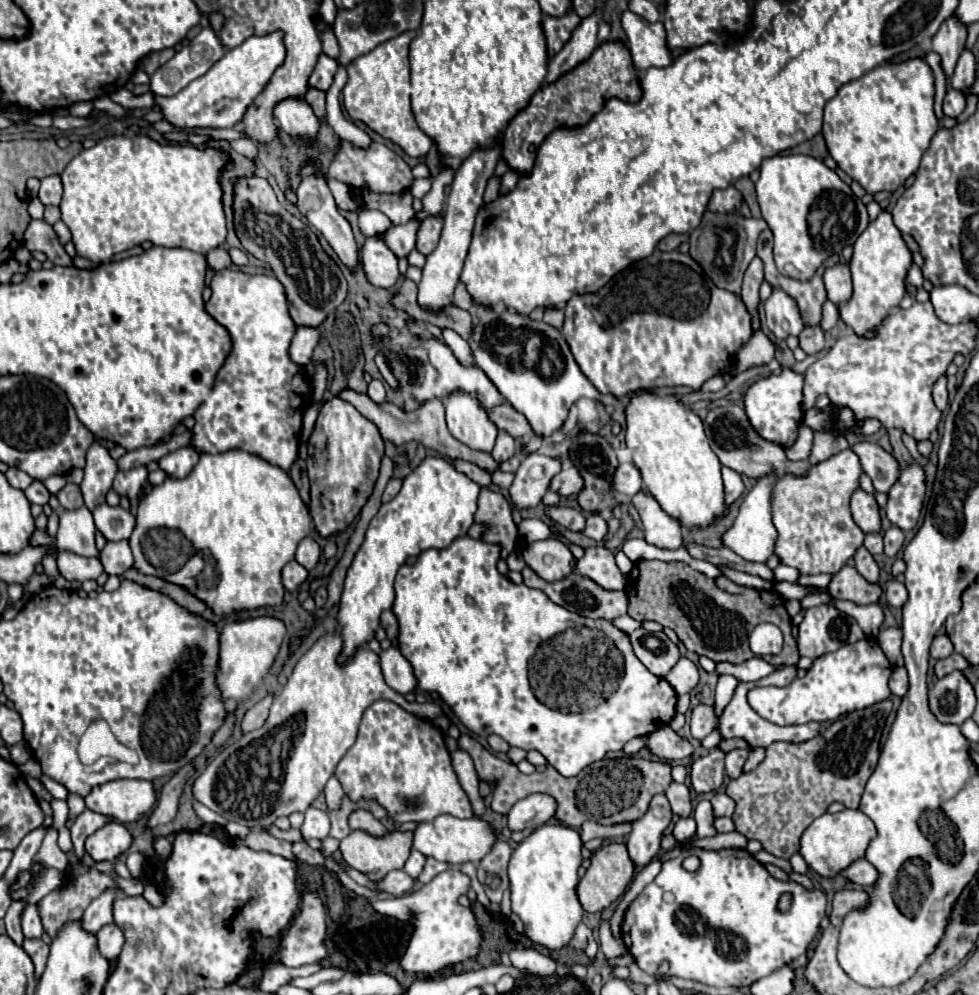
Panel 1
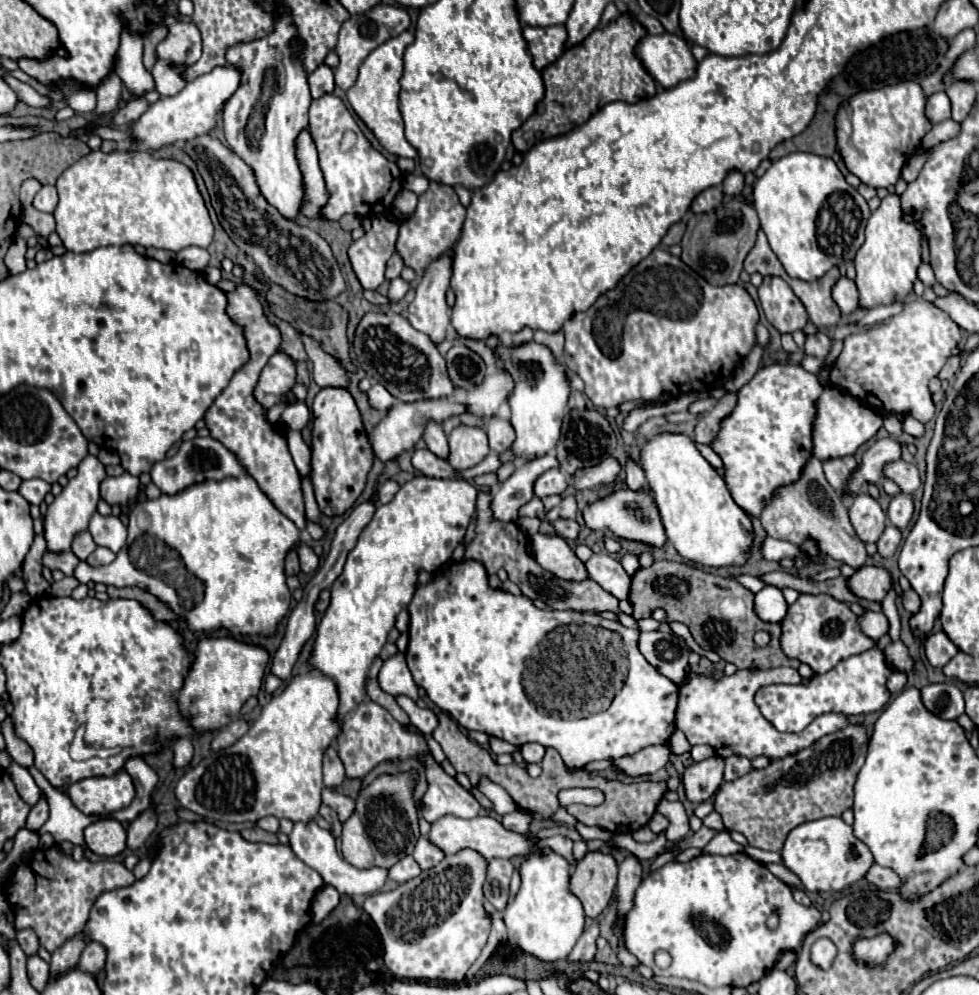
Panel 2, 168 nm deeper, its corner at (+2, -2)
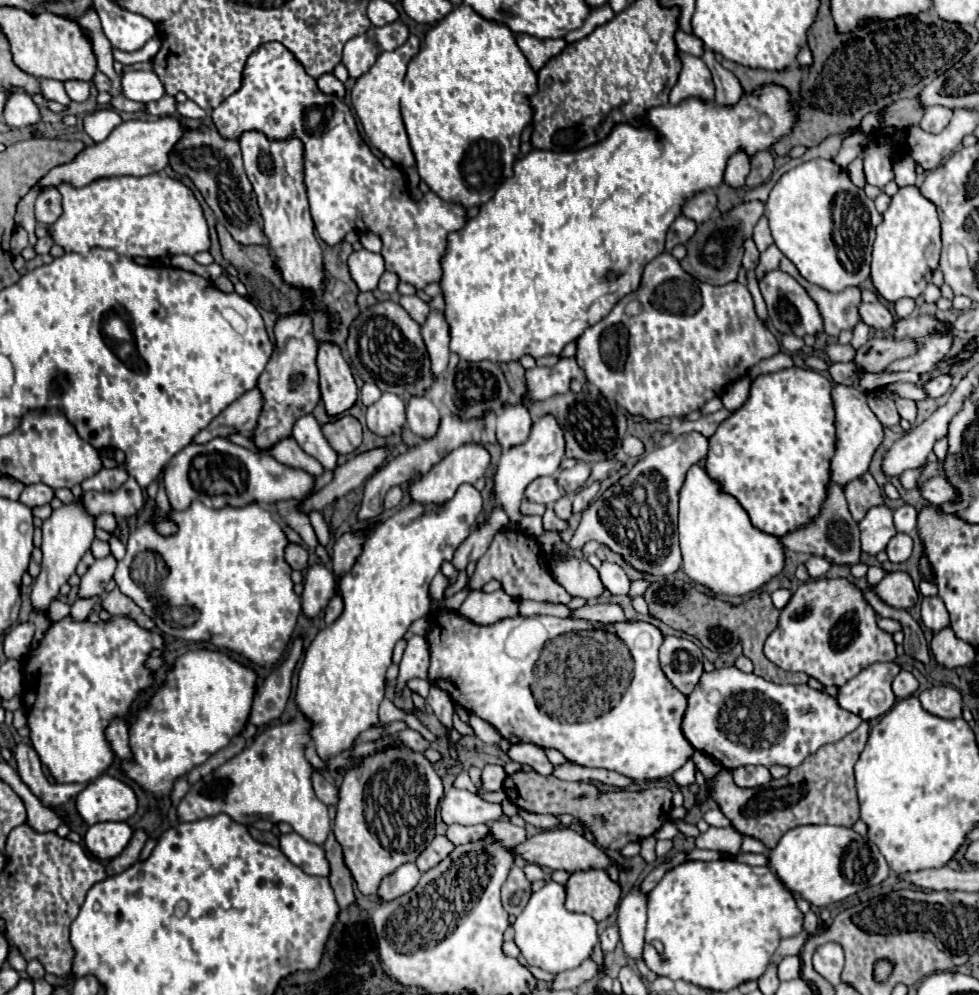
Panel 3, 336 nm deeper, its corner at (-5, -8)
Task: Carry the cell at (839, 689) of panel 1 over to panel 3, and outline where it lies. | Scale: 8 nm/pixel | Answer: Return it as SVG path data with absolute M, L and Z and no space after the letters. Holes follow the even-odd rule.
M894 662L868 666L840 688L838 704L858 714L862 720L872 720L886 714L896 702L890 684L898 672L900 668Z

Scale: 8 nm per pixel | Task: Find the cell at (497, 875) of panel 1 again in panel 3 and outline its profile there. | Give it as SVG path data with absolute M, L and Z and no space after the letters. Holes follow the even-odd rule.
M512 866L508 880L502 886L502 904L508 914L518 916L532 896L532 884L524 876L520 866Z

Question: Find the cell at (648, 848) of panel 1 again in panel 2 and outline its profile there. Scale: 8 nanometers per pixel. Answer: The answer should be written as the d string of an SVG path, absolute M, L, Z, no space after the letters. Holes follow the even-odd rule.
M627 856L619 864L619 882L617 882L617 898L619 898L619 914L627 914L633 906L633 894L641 884L643 868L637 856Z

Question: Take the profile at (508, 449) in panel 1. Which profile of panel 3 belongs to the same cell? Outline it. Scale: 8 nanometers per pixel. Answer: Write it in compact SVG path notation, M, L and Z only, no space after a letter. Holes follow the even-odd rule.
M510 404L498 412L496 434L502 448L512 448L516 444L522 444L528 438L530 428L532 428L532 418L528 408L524 408L524 404Z

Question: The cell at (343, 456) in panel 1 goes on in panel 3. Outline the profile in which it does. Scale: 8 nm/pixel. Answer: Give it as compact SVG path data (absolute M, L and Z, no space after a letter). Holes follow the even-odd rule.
M322 342L318 346L318 370L322 400L328 414L336 416L346 412L346 408L352 408L358 398L358 388L338 344Z

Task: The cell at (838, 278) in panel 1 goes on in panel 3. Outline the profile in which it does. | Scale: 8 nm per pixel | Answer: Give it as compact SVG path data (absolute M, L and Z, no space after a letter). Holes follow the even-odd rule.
M876 302L876 304L860 304L860 316L868 326L878 328L878 330L888 330L888 328L894 326L892 312L880 302Z

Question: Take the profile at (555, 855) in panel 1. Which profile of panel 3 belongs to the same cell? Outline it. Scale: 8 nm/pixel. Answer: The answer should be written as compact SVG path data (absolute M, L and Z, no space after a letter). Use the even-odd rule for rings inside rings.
M548 880L548 884L534 892L528 906L524 912L516 918L514 922L514 942L520 948L522 956L530 966L542 968L550 974L560 974L564 970L578 968L584 960L592 956L592 950L598 942L598 932L596 932L596 922L588 914L574 914L564 908L564 886Z

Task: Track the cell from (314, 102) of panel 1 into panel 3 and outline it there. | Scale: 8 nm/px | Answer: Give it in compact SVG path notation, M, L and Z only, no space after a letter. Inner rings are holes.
M280 42L262 44L256 52L252 52L252 56L248 56L242 72L242 86L212 110L212 120L220 136L226 140L240 140L244 132L256 130L268 136L268 140L298 138L304 144L304 184L308 206L316 232L326 244L340 244L352 230L358 234L372 232L382 240L382 258L386 270L398 274L400 282L408 282L414 288L424 288L426 284L440 280L440 258L446 250L448 234L466 224L464 206L446 202L434 192L426 192L422 200L414 202L406 184L400 184L398 170L384 168L364 144L350 108L340 98L320 92L316 80L304 72L296 56L292 56L292 52L288 52L288 48L284 48Z

